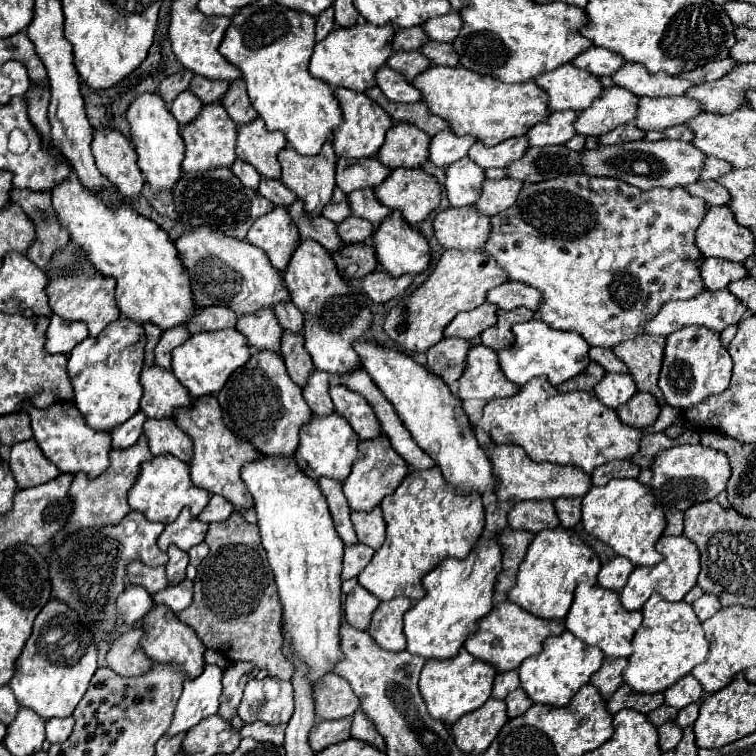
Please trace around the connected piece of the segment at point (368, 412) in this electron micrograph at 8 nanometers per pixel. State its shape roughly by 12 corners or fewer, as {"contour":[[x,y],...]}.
{"contour":[[331,385],[335,411],[359,439],[375,439],[373,407],[345,385]]}

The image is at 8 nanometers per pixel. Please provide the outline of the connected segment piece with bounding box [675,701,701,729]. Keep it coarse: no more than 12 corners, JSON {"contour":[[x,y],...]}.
{"contour":[[699,701],[683,707],[675,719],[681,729],[695,723]]}

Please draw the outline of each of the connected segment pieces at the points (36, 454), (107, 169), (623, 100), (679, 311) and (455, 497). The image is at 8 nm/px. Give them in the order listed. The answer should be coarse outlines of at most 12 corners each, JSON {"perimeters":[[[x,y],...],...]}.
{"perimeters":[[[35,439],[11,447],[9,467],[19,489],[47,483],[59,469]],[[115,129],[91,143],[99,171],[127,199],[143,189],[137,153]],[[617,85],[579,113],[591,137],[635,119],[637,95]],[[727,289],[665,303],[645,323],[651,335],[697,325],[721,333],[747,307]],[[437,467],[381,501],[387,539],[357,577],[381,601],[481,537],[479,493]]]}

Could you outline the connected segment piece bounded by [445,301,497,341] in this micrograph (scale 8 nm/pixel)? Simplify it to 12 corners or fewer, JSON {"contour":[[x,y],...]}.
{"contour":[[485,301],[459,313],[445,337],[475,341],[497,323],[497,307]]}

